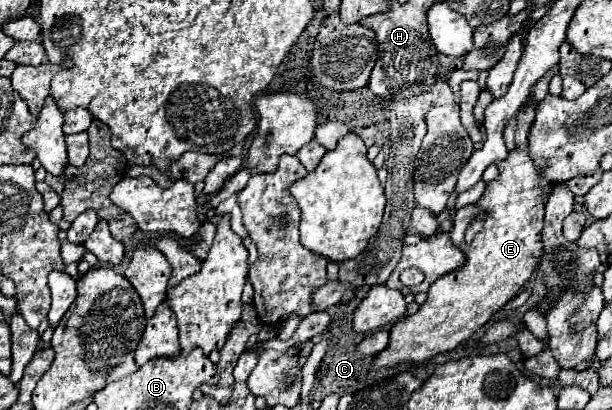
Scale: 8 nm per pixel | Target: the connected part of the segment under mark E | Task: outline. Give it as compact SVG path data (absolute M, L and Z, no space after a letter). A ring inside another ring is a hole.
M555 65L531 87L531 103L527 103L517 117L515 149L509 151L505 161L495 163L499 167L499 177L487 183L487 189L477 203L459 209L453 217L451 237L453 243L467 255L467 263L461 269L439 277L439 281L431 285L427 301L419 307L419 311L391 327L389 347L375 357L375 367L393 367L403 361L419 363L437 353L455 349L461 341L469 339L479 327L483 327L495 311L513 299L537 269L543 255L541 229L545 203L553 187L541 179L541 169L537 169L529 155L527 133L531 129L531 121L535 119L535 105L549 93L549 81L557 75L557 71L559 67ZM475 211L485 211L487 215L475 239L465 243L465 229L473 221Z

